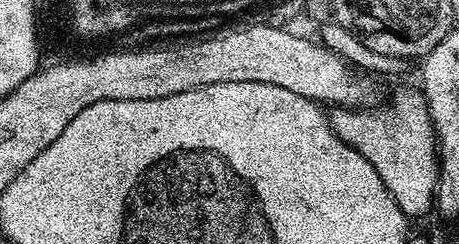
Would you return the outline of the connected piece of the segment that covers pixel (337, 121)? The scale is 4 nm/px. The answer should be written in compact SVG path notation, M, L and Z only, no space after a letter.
M420 89L401 90L397 99L386 110L382 108L333 108L328 111L329 126L341 140L347 143L355 152L361 154L361 161L368 164L377 174L379 180L391 192L395 204L410 219L425 214L434 205L434 194L437 186L438 155L437 138L433 130L432 118L429 115L428 104Z

